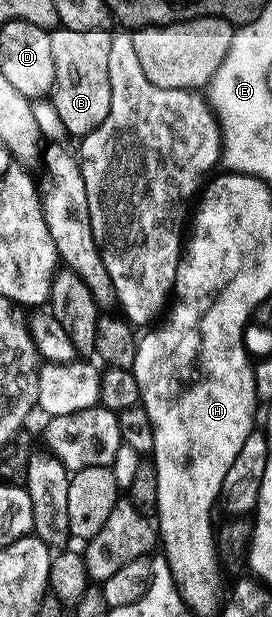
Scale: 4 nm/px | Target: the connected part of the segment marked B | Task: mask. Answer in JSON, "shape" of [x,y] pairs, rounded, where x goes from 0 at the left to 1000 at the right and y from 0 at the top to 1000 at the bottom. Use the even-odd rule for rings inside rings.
{"shape":[[[224,44],[188,55],[188,83],[202,86],[210,131],[188,149],[188,165],[210,178],[224,201],[261,220],[327,219],[379,196],[408,177],[408,66],[397,49],[290,53],[276,47]]]}

